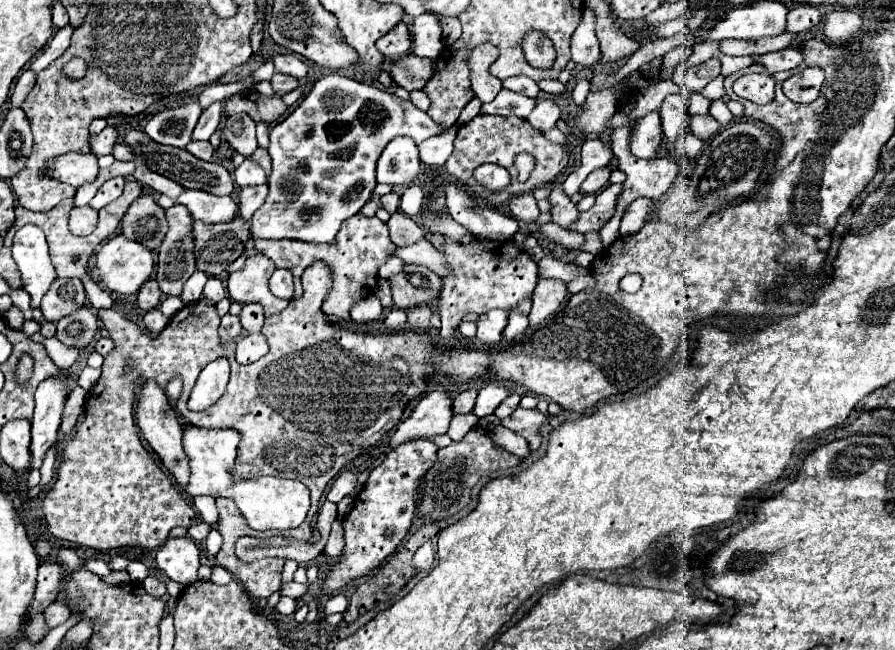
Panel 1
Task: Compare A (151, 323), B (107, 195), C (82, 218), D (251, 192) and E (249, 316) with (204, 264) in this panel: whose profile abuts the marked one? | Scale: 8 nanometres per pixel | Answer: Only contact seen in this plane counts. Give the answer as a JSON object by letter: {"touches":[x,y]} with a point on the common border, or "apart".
{"A":"apart","B":"apart","C":"apart","D":{"touches":[244,218]},"E":"apart"}

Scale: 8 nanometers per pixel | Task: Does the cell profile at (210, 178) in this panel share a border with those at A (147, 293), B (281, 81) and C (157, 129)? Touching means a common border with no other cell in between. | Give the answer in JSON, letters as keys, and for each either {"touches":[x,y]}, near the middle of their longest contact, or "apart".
{"A":"apart","B":"apart","C":{"touches":[160,143]}}

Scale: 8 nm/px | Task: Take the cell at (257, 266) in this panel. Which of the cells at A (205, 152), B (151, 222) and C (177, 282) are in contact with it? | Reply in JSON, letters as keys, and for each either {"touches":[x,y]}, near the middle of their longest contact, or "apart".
{"A":"apart","B":"apart","C":"apart"}

